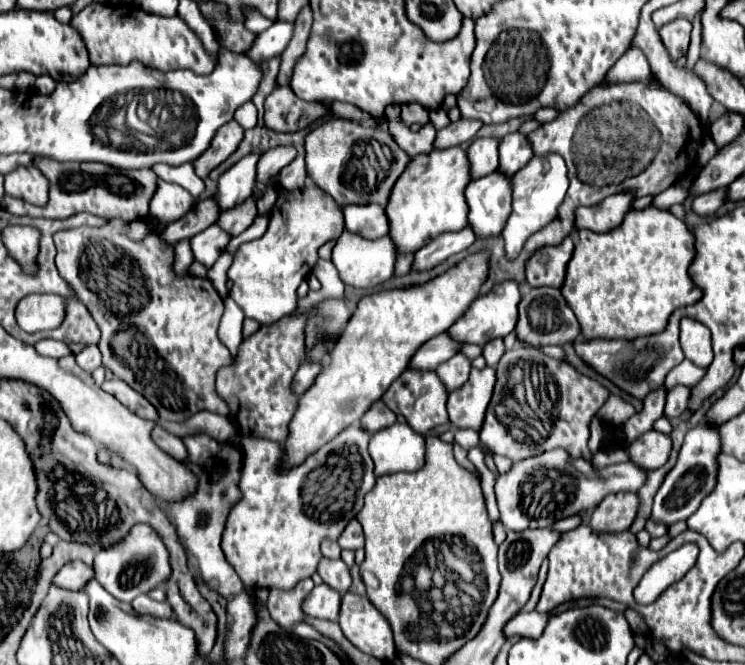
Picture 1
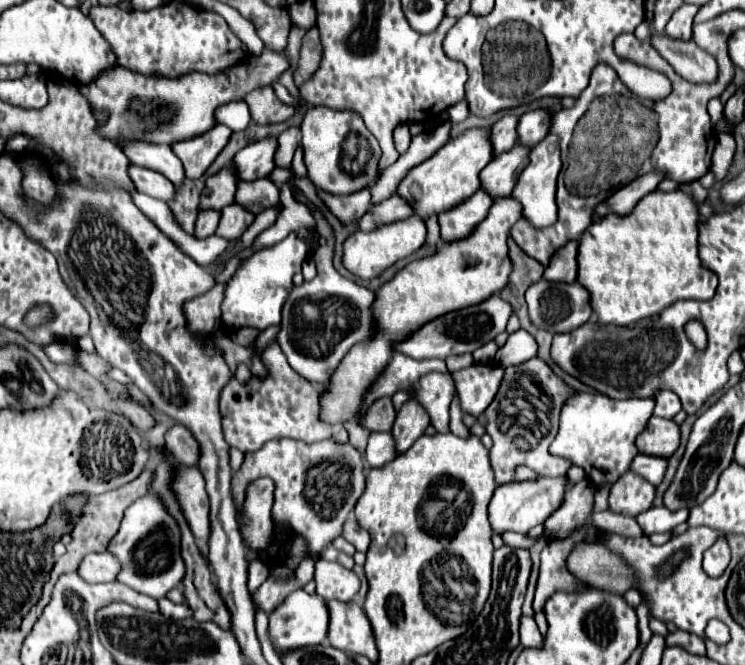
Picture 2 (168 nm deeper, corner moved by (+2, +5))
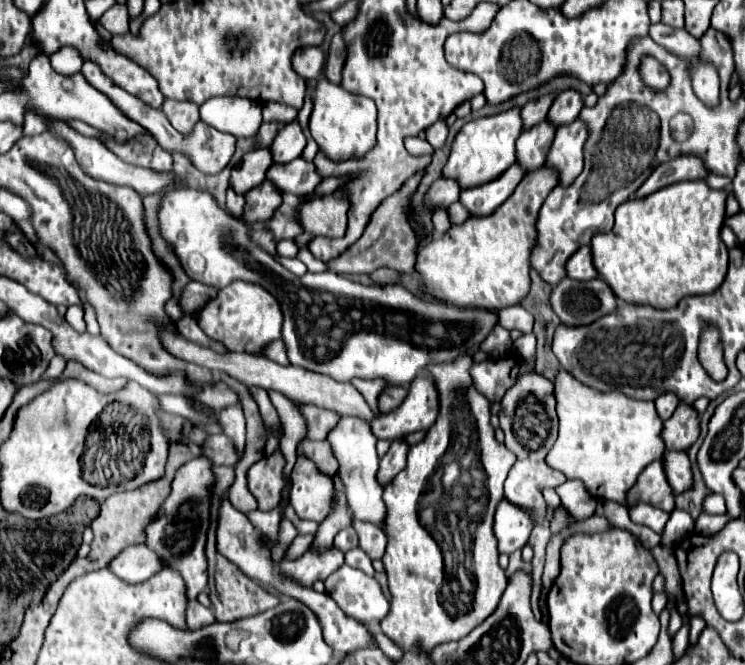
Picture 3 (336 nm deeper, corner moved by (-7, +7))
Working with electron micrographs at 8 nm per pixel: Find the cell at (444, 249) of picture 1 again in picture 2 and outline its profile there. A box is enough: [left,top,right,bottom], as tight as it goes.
[438,190,492,244]

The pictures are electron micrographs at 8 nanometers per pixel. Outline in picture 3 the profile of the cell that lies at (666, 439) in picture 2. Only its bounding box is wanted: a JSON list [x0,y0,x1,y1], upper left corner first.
[663,402,699,450]

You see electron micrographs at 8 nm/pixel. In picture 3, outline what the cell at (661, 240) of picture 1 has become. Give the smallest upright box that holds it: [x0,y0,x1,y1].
[591,180,729,308]

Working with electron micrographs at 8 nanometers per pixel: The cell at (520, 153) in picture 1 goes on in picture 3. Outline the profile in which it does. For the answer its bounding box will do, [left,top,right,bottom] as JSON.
[547,90,583,126]

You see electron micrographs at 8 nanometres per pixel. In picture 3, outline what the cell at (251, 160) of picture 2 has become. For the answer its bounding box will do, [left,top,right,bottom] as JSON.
[271,122,307,164]

